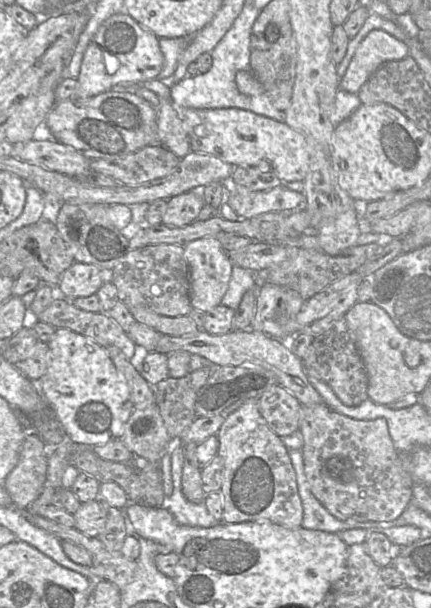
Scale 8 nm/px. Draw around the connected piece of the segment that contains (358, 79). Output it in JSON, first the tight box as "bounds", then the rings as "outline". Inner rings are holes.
{"bounds":[339,30,409,94],"outline":[[[372,30],[359,44],[339,89],[357,94],[360,88],[383,64],[409,56],[408,47],[382,30]]]}

